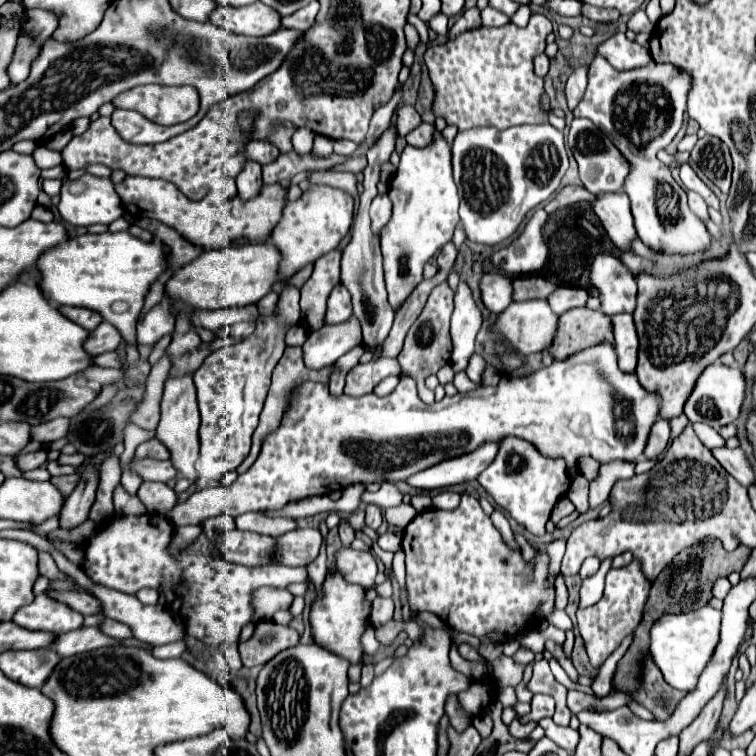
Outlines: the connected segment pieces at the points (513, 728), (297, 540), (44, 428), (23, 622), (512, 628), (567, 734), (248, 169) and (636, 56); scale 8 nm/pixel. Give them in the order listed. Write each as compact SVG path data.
M514 720L510 724L510 734L512 734L512 738L528 738L528 734L534 730L534 726L536 724L520 724L518 720Z
M300 528L278 538L278 552L282 552L282 566L306 566L320 554L324 538L316 528Z
M52 420L52 422L46 422L46 424L40 424L40 426L34 426L30 428L30 440L38 440L42 444L48 444L48 442L54 442L58 438L64 438L66 432L68 432L68 424L70 420Z
M38 594L32 604L22 606L14 614L14 622L26 630L46 630L46 632L70 632L82 626L84 616L74 612L62 602L50 600L44 594Z
M468 494L462 496L462 502L456 510L448 512L448 510L438 510L438 508L432 508L432 510L426 510L422 512L422 558L406 558L406 586L408 586L408 604L410 604L410 610L420 614L420 612L432 612L436 614L444 624L450 624L450 628L458 630L458 632L466 632L466 634L472 634L476 638L480 638L482 642L486 642L486 632L490 630L498 630L502 636L508 636L508 638L514 638L518 632L530 628L536 620L536 608L540 606L542 612L548 616L554 612L554 586L552 586L552 578L548 578L546 574L546 568L548 568L548 556L546 554L536 554L536 558L532 560L532 564L526 564L522 560L522 554L520 556L510 556L510 548L506 548L506 544L502 544L502 538L498 536L498 530L494 528L492 520L482 512L480 508L480 502Z
M544 718L542 722L538 722L544 728L544 736L550 738L552 742L556 742L560 748L564 750L574 750L578 744L578 732L572 728L562 728L558 724L554 724L552 718Z
M246 162L242 172L236 176L238 184L238 196L242 200L250 200L260 192L262 186L262 174L260 174L260 164L256 162Z
M614 34L606 42L602 42L598 46L598 54L602 54L616 70L646 66L652 60L646 48L630 42L624 34Z

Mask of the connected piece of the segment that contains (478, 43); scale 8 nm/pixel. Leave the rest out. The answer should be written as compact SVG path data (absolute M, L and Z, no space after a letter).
M532 14L526 28L506 24L500 28L476 28L448 40L442 46L430 46L424 54L430 78L436 88L434 114L444 116L458 130L474 126L496 126L500 130L518 124L542 124L546 114L540 110L542 78L534 74L534 56L546 48L546 36L552 22L544 14Z

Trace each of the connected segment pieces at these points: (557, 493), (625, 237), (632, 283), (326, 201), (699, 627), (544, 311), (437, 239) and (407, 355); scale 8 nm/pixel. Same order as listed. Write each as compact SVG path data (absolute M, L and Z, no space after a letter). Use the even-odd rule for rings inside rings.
M502 438L496 458L478 476L480 486L490 494L490 498L504 508L518 524L522 524L530 534L544 536L544 526L558 498L568 492L570 478L566 474L566 464L562 460L550 460L536 452L536 448L518 438Z
M602 192L598 194L598 204L592 204L592 210L608 232L610 240L620 250L630 250L630 242L636 238L636 230L628 196L624 192Z
M598 254L590 266L590 284L598 290L600 308L612 316L618 312L634 312L636 304L636 278L612 254Z
M312 186L302 192L302 196L294 202L286 200L282 210L282 220L272 230L270 240L280 250L280 280L290 280L298 270L306 264L318 260L330 250L338 248L338 244L348 236L354 222L354 196L340 188L330 186Z
M710 606L690 612L680 612L680 614L664 614L660 620L654 622L650 630L648 652L654 664L660 668L664 680L672 688L690 692L690 688L698 684L698 676L702 674L702 668L714 654L718 642L718 624L720 624L720 610L714 610Z
M546 300L512 302L504 312L496 314L490 332L500 334L506 344L518 352L532 354L544 352L556 332L558 316L550 312Z
M436 130L436 138L424 146L406 146L400 154L400 164L394 180L390 182L390 200L394 212L390 222L380 232L384 254L384 276L388 288L388 300L396 310L414 286L422 280L424 264L452 240L458 224L458 188L452 178L452 152L444 136Z
M442 282L432 290L426 306L422 308L420 316L414 320L414 324L408 330L408 336L404 340L402 352L398 354L398 364L402 368L400 378L406 378L406 376L412 378L416 382L420 399L424 403L428 402L428 405L432 405L432 402L435 402L435 394L434 391L426 388L426 376L436 374L444 364L450 362L452 342L450 342L450 332L448 330L450 330L450 316L452 316L452 310L454 310L452 298L454 298L454 292L450 290L448 282Z

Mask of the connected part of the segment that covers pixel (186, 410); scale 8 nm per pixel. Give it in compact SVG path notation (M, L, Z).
M192 376L168 378L166 384L164 384L164 396L162 396L162 402L160 402L160 422L156 426L156 438L168 448L172 466L184 478L188 478L190 482L196 482L198 480L198 474L196 474L196 468L194 468L194 464L198 460L198 400L196 400L194 392L196 392L196 388L194 388L194 382L192 382Z

